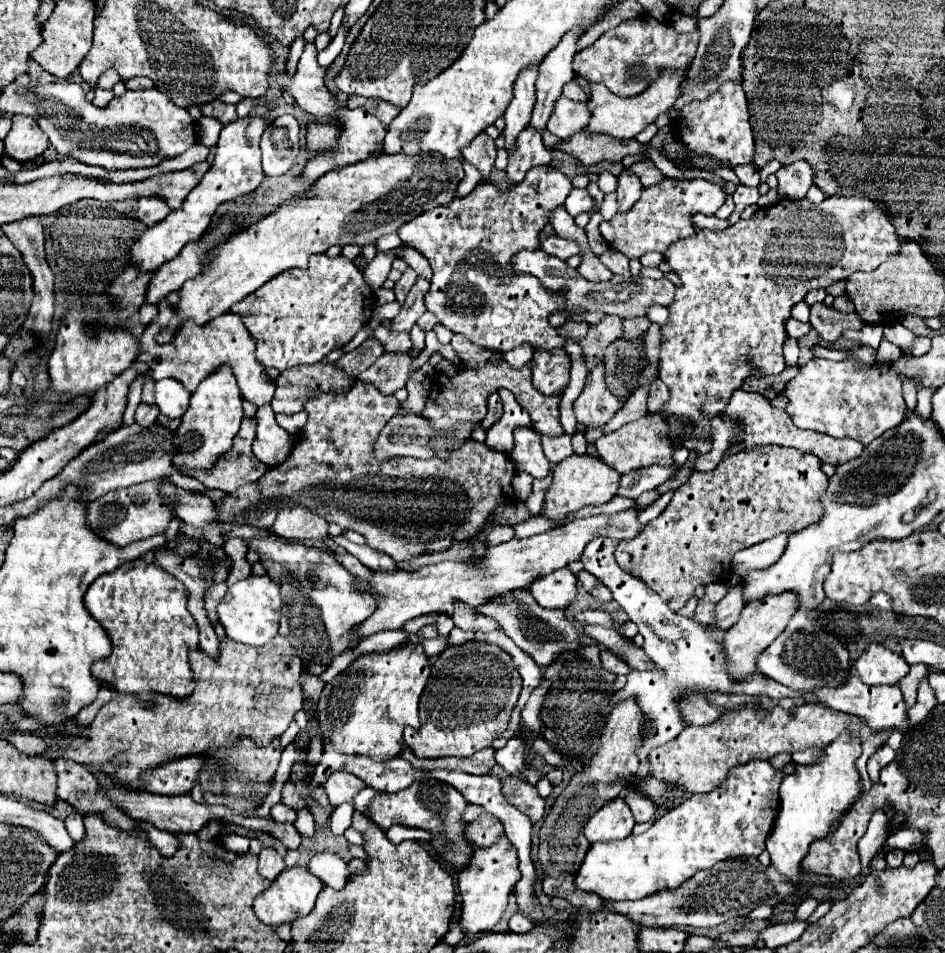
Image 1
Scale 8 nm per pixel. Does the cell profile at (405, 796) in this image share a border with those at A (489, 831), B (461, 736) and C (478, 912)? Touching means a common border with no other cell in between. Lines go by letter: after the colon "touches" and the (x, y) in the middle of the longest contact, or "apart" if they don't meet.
A: touches (467, 838)
B: apart
C: touches (468, 861)

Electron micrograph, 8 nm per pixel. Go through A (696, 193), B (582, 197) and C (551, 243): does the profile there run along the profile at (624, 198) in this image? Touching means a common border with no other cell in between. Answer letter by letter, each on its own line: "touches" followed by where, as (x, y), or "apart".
A: touches (633, 204)
B: apart
C: apart

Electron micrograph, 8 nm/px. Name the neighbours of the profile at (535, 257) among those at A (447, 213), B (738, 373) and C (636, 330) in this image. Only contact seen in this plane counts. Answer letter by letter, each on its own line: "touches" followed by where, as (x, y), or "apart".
A: touches (535, 276)
B: touches (673, 296)
C: touches (634, 316)

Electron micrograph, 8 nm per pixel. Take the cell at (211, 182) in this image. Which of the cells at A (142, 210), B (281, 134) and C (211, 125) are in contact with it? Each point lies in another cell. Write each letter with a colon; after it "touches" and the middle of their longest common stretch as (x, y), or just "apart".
A: touches (161, 220)
B: touches (260, 150)
C: touches (218, 136)

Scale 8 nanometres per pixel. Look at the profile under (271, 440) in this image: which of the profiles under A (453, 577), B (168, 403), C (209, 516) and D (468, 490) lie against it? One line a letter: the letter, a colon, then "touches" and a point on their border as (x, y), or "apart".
A: apart
B: apart
C: apart
D: touches (282, 461)

